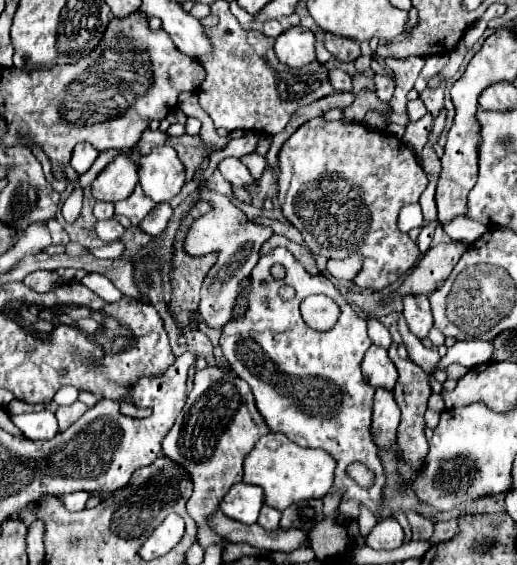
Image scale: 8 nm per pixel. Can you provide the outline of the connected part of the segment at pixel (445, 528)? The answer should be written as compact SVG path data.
M449 519L445 523L437 523L435 533L431 537L431 543L439 543L439 541L449 541L453 535L459 533L459 521L457 519Z

